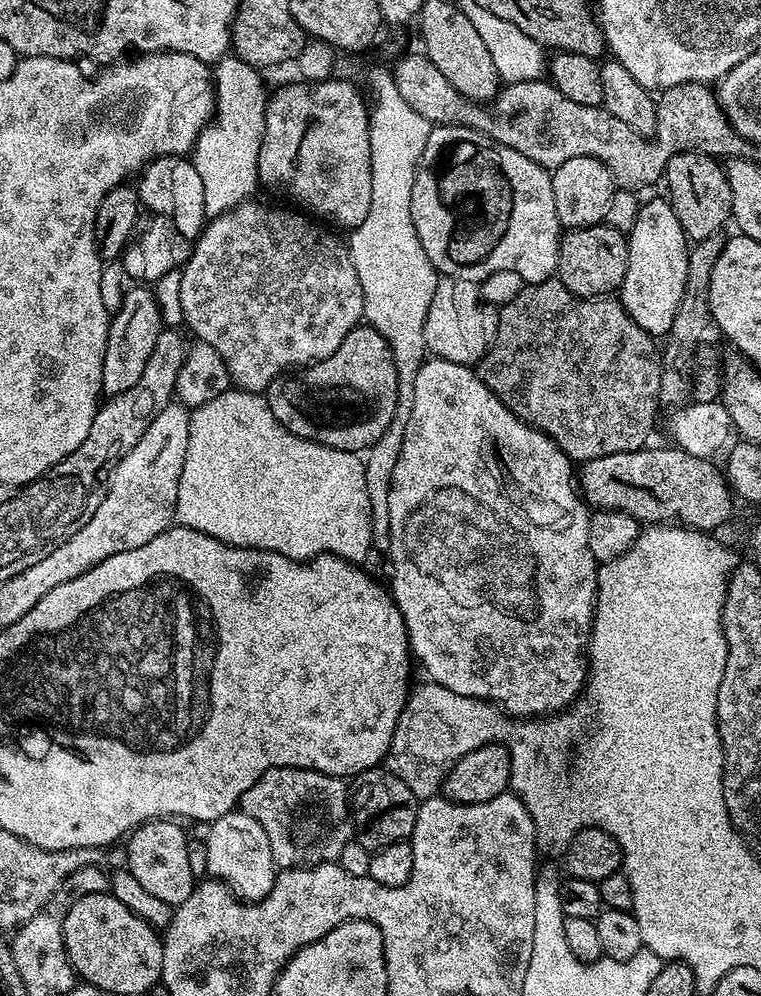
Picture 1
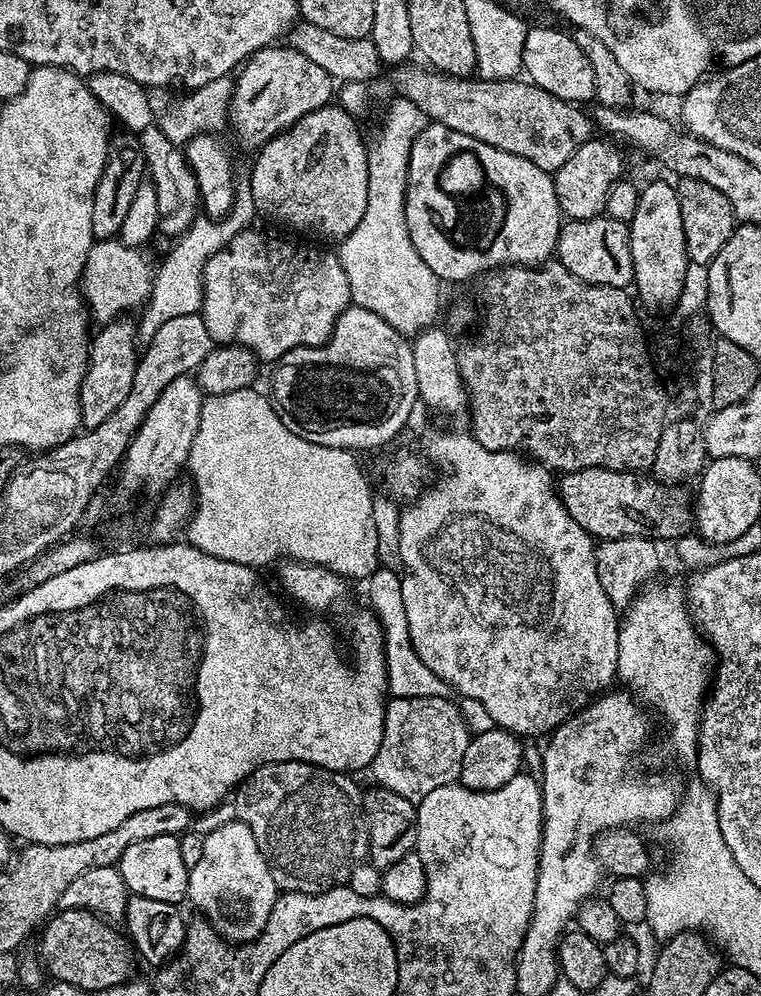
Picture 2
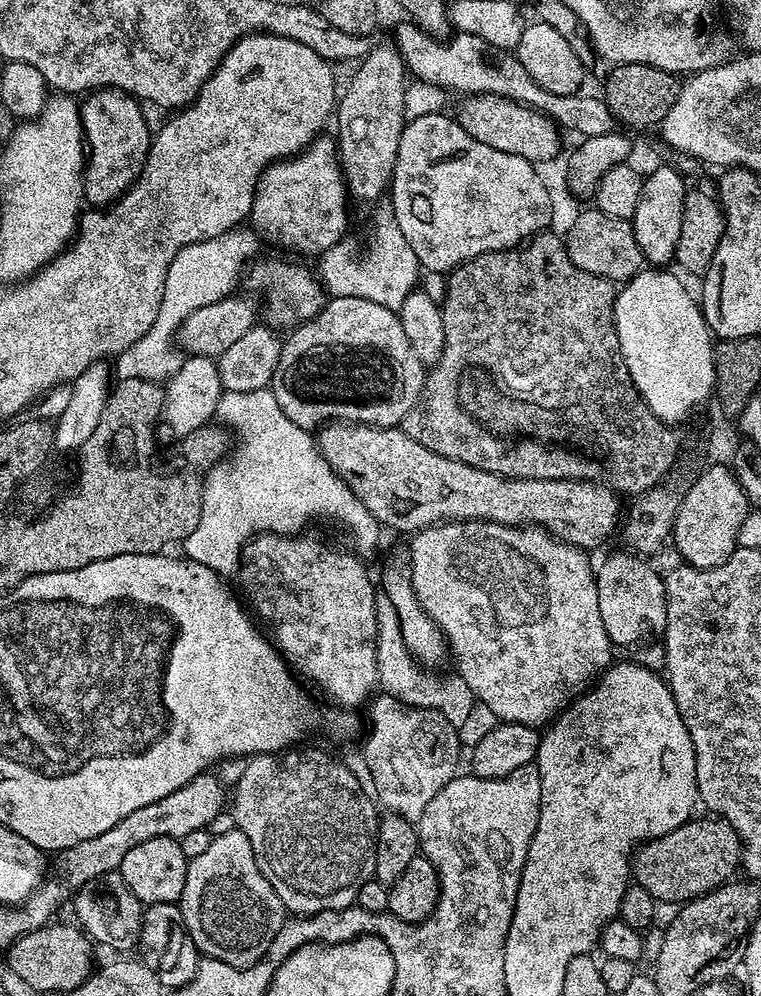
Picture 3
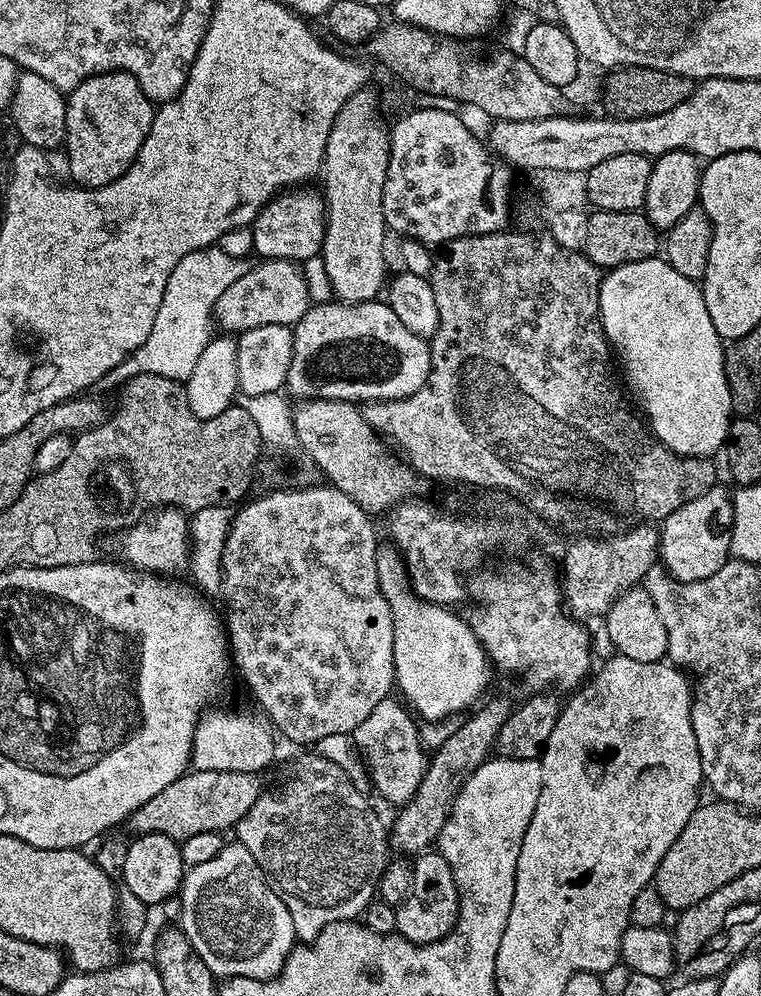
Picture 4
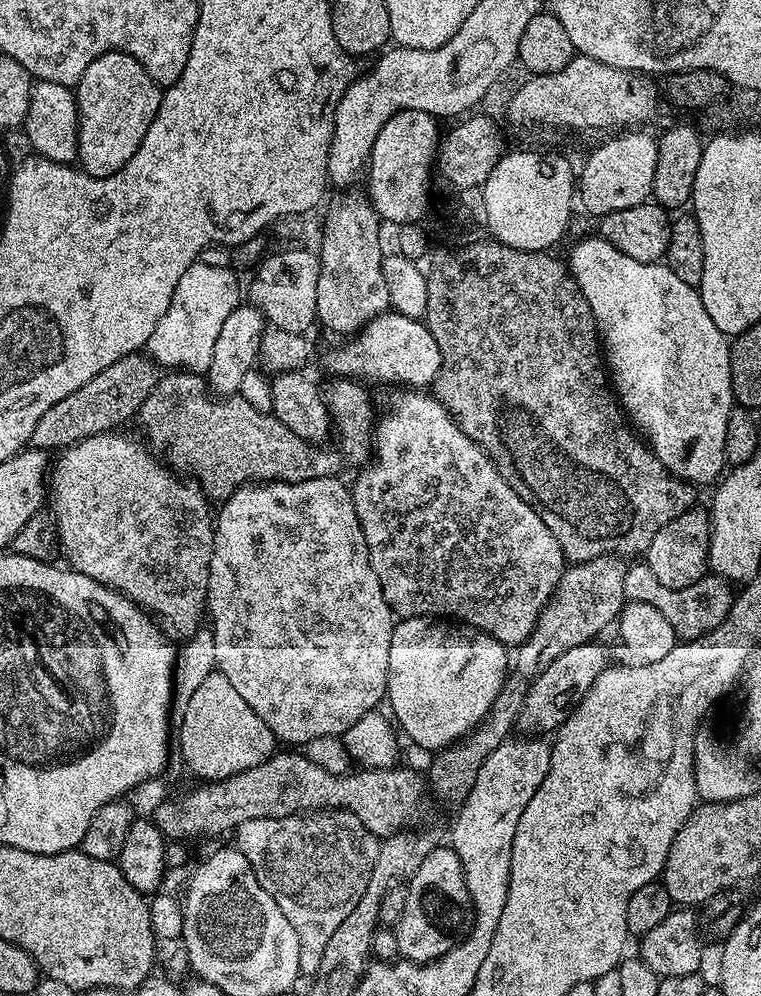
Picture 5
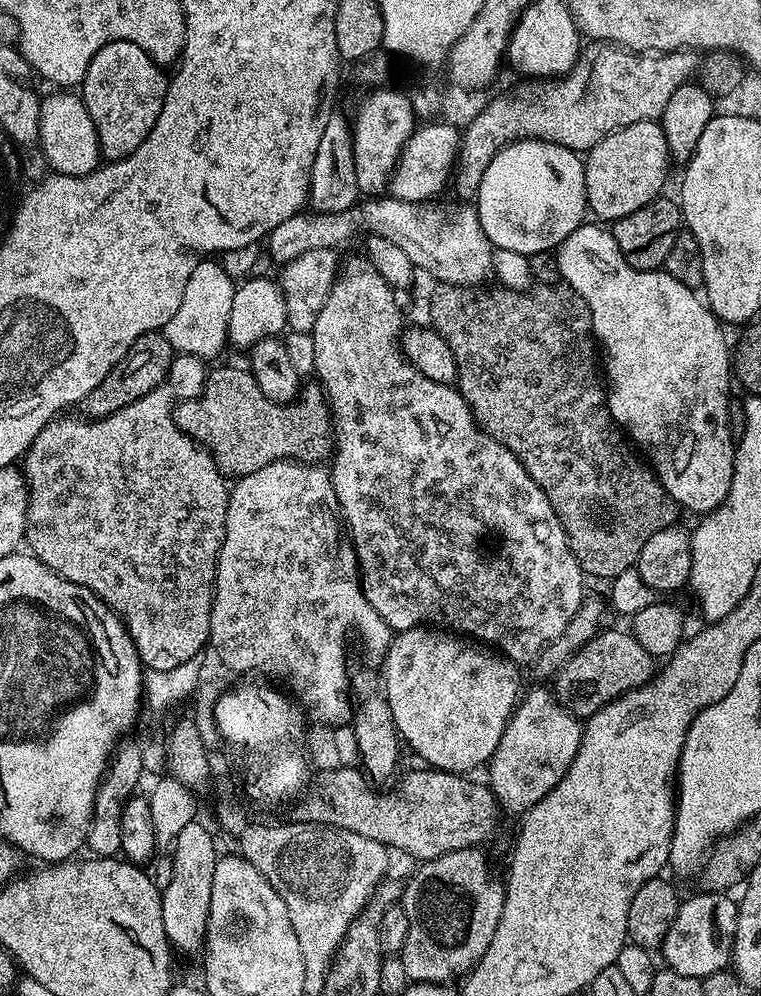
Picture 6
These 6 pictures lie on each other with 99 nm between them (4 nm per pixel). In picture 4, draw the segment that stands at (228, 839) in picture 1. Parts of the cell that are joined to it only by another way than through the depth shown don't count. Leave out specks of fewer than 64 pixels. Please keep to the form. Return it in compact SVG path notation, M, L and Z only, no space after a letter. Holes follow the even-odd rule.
M239 842L225 843L224 848L218 850L215 858L209 858L207 862L202 862L202 866L194 866L187 869L184 874L184 882L181 884L178 893L179 900L180 920L178 920L178 927L184 931L186 938L190 942L190 946L194 946L198 958L202 958L202 962L206 962L208 971L213 976L217 978L237 976L238 978L254 978L255 980L272 980L284 969L286 958L292 953L292 949L297 943L294 922L290 922L290 910L286 910L282 898L278 898L278 894L272 889L272 885L269 884L268 879L264 877L264 872L258 866L258 862L254 862L254 854L250 854L250 850L246 850L246 846L242 846Z

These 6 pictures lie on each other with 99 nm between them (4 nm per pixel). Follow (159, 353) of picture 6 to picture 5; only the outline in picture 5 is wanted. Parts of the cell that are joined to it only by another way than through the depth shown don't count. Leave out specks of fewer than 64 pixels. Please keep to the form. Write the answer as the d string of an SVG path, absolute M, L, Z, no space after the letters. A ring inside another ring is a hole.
M124 356L118 362L106 366L102 374L94 374L94 378L90 378L86 386L74 390L74 394L66 394L62 402L54 402L54 406L50 406L50 410L46 410L46 414L38 418L38 426L34 426L30 441L31 447L63 450L103 432L123 429L124 423L139 413L142 402L150 398L150 390L154 390L157 379L158 365L151 356Z

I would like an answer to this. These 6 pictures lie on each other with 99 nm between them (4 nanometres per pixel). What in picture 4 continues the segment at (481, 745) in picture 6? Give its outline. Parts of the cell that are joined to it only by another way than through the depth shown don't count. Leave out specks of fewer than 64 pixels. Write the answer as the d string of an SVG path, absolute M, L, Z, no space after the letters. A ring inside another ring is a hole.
M384 542L377 547L376 561L378 562L378 586L382 586L382 594L390 606L390 614L394 622L394 674L396 675L395 687L398 692L400 688L401 692L399 695L421 721L424 719L432 720L428 722L444 722L452 718L448 716L459 717L467 713L485 695L483 692L488 688L488 679L494 676L494 669L487 652L478 642L478 638L461 613L459 616L451 607L418 598L408 577L404 555L391 543Z

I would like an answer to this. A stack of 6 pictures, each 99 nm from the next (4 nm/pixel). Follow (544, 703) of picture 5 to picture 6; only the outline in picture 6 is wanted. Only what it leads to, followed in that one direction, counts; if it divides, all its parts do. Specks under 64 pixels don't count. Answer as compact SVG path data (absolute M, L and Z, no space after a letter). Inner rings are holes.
M601 630L589 644L583 644L555 674L554 695L573 716L587 718L595 714L602 705L614 702L622 694L651 680L657 671L657 661L631 631Z

